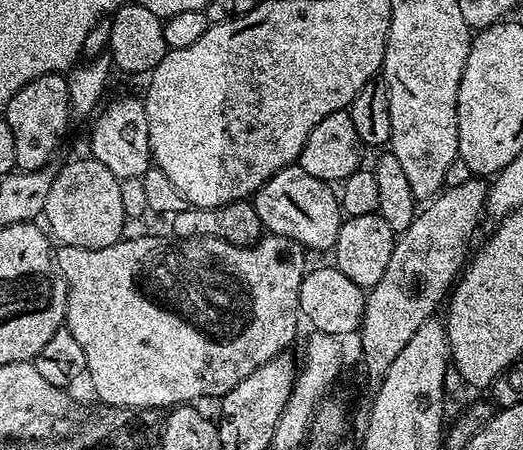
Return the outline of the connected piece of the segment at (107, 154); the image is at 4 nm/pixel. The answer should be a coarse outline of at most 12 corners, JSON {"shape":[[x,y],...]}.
{"shape":[[122,96],[93,117],[89,155],[118,180],[152,167],[146,105]]}

